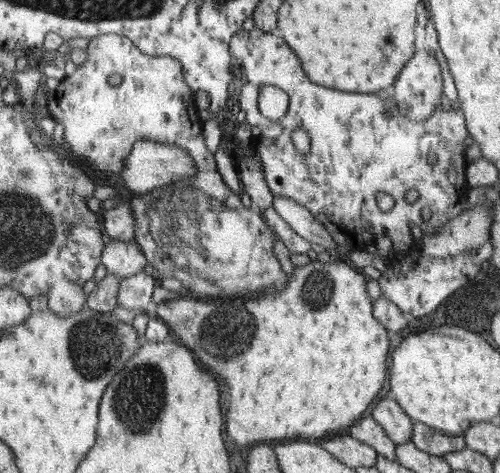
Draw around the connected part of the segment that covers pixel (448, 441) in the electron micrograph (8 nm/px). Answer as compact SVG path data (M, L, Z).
M413 420L413 442L418 449L432 455L444 457L447 453L457 452L466 448L464 435L451 436L439 429L431 428L425 423Z

